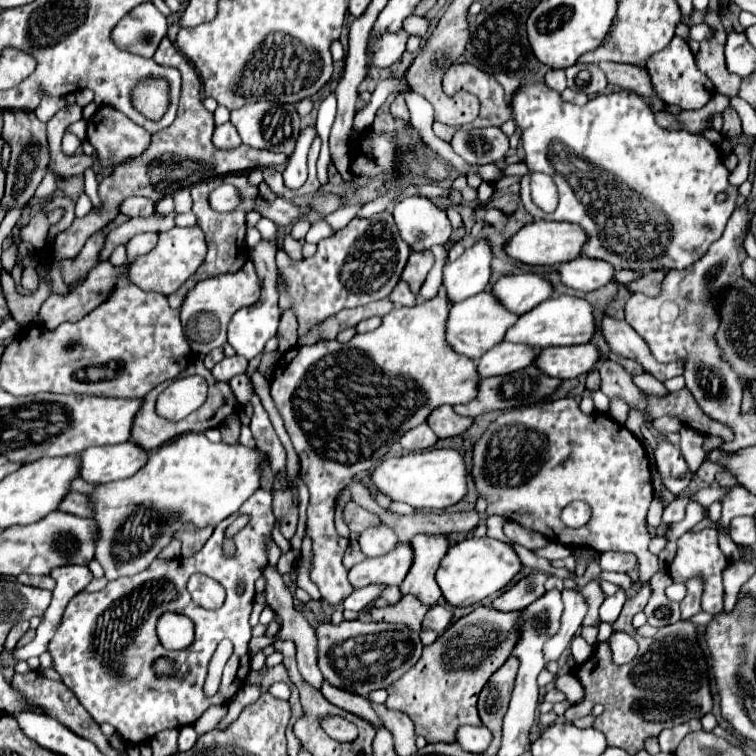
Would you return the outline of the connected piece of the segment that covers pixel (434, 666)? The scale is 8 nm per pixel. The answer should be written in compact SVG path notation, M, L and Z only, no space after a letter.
M484 605L476 607L472 613L454 621L452 627L446 629L432 645L424 647L420 661L408 673L404 673L398 681L394 681L390 689L386 689L388 691L386 707L398 709L410 715L410 719L416 725L416 735L426 737L428 743L454 743L454 733L462 725L474 725L474 727L482 725L478 717L478 709L476 709L478 693L482 691L484 683L490 679L494 669L498 669L512 651L518 639L514 621L516 621L516 613L502 613Z

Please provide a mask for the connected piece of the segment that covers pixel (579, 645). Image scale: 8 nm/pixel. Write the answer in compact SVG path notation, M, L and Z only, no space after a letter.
M576 635L570 643L570 653L574 653L576 665L582 665L582 661L586 661L592 655L592 645L588 645L582 635Z

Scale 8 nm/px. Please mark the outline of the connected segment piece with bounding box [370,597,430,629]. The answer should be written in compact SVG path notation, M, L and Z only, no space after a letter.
M404 597L396 605L388 605L382 609L372 609L370 617L374 621L386 621L386 623L404 623L410 629L422 623L422 617L430 611L430 605L422 605L418 599Z

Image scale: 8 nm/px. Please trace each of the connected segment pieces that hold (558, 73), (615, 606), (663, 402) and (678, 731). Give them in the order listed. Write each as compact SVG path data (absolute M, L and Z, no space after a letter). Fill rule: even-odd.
M552 69L552 71L548 71L546 77L544 77L544 81L546 81L548 87L552 87L552 89L558 91L558 93L562 93L562 91L566 89L566 75L564 75L564 69Z
M620 589L618 593L614 593L612 597L606 597L604 603L602 603L602 607L600 607L600 619L602 619L602 621L610 621L610 623L616 621L616 617L618 617L620 611L622 611L624 601L626 601L624 589Z
M684 387L680 391L668 393L666 397L648 397L648 405L650 405L650 415L652 417L662 417L662 415L676 415L680 417L680 421L688 427L692 427L698 433L704 435L720 435L724 441L730 441L730 429L718 421L714 421L712 417L706 417L706 413L702 413L702 409L698 409L698 403L694 401L692 393Z
M690 719L682 725L676 725L672 729L664 729L660 735L658 735L658 741L660 741L660 751L664 753L674 753L674 749L678 747L678 743L692 731L700 731L702 725L698 719Z

